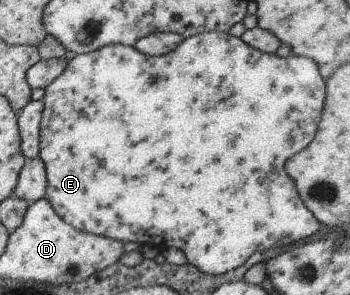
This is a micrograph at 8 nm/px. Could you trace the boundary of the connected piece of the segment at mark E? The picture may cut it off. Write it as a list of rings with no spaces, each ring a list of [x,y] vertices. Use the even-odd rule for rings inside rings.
[[[218,31],[186,37],[170,54],[146,56],[130,45],[109,44],[74,56],[67,62],[62,74],[43,88],[38,157],[44,162],[48,174],[46,198],[56,214],[60,214],[64,222],[82,232],[123,242],[136,241],[140,245],[152,244],[152,247],[159,250],[174,246],[185,254],[188,265],[195,266],[207,275],[227,273],[245,263],[252,253],[288,246],[316,234],[320,230],[320,223],[304,208],[294,190],[294,182],[290,182],[288,174],[284,172],[284,162],[302,150],[308,142],[312,142],[316,124],[320,120],[324,80],[320,78],[316,64],[310,58],[298,58],[290,54],[282,58],[274,54],[262,54],[248,46],[240,37]]]

